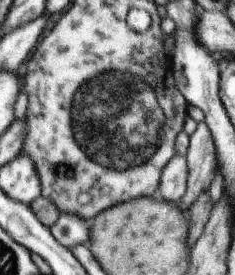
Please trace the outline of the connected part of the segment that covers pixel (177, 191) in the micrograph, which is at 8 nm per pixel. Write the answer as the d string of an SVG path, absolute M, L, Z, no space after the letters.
M176 153L166 164L159 182L158 197L178 204L187 189L187 157Z

